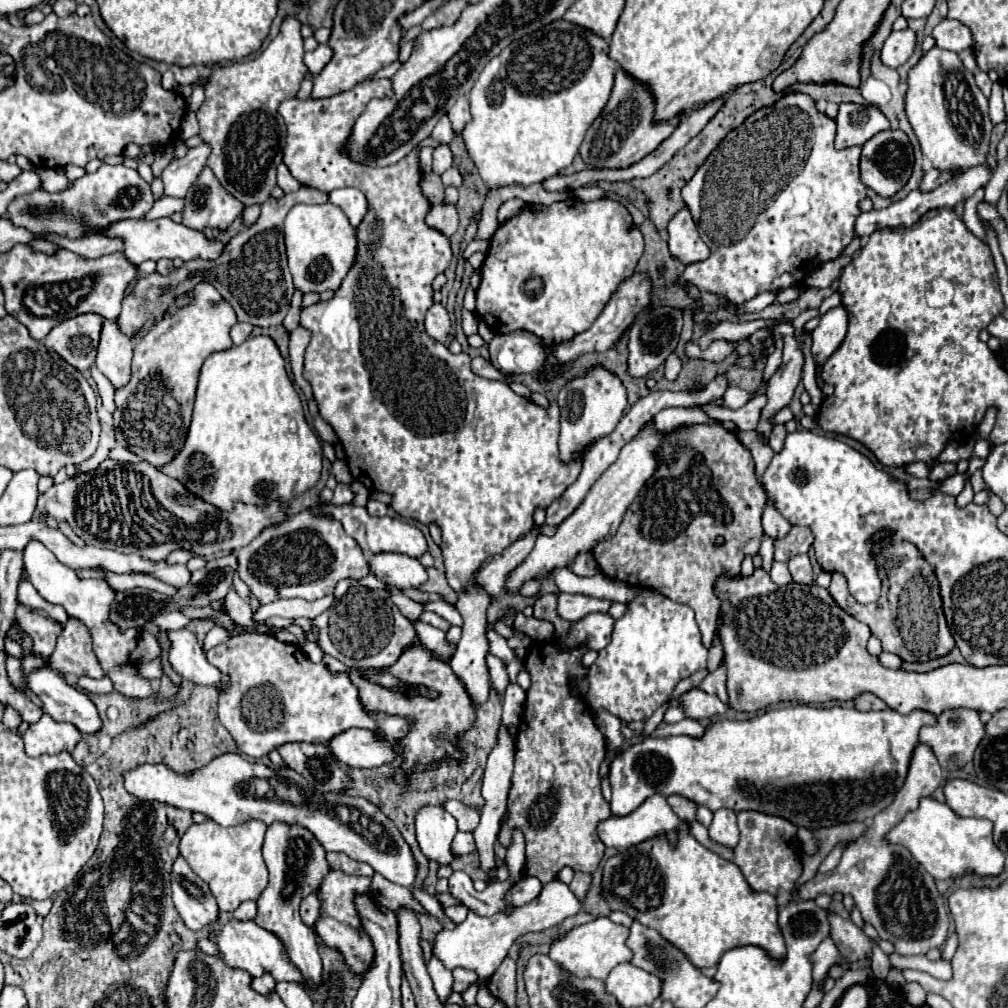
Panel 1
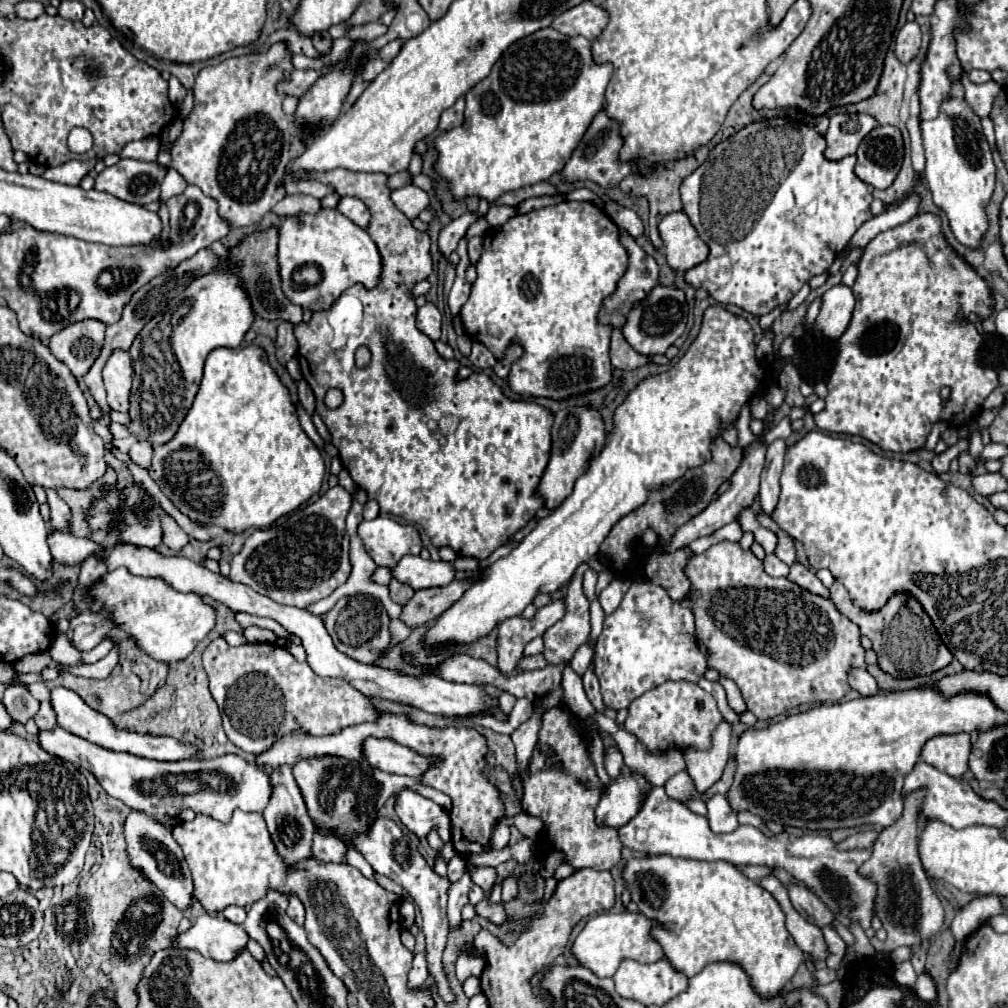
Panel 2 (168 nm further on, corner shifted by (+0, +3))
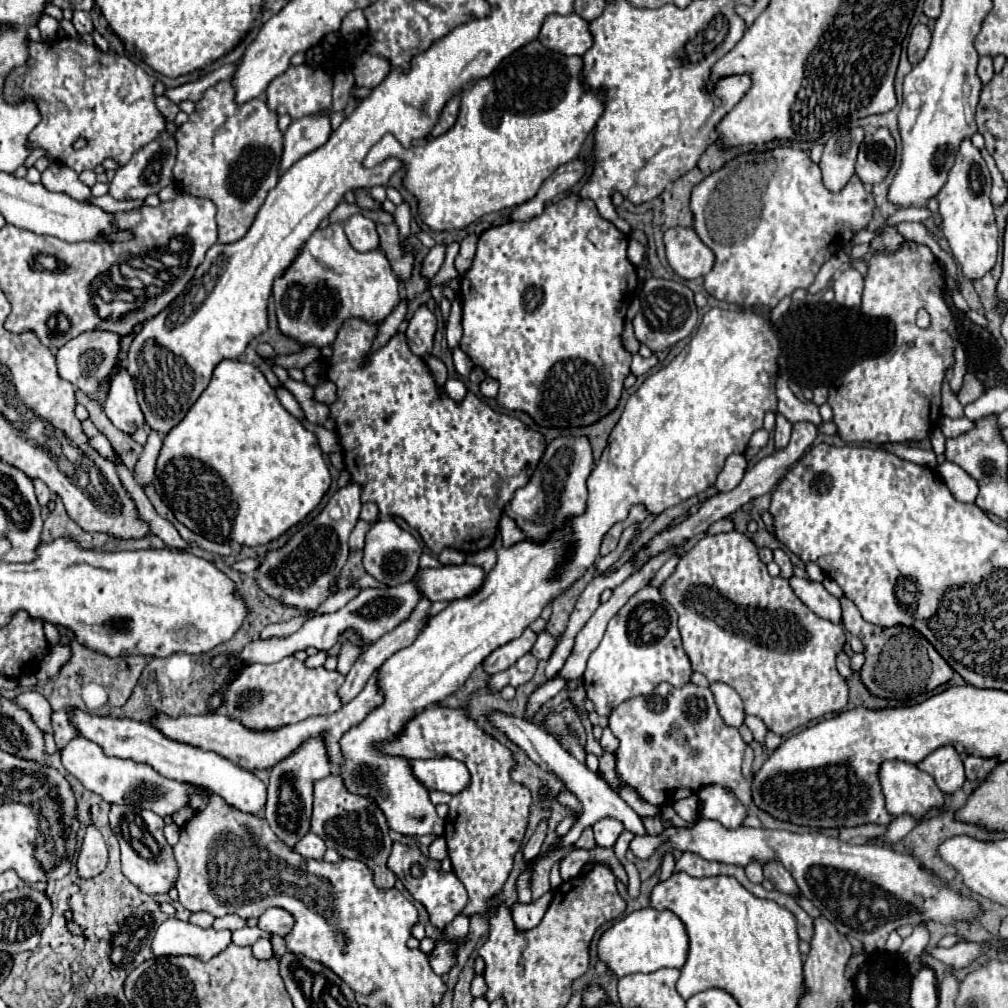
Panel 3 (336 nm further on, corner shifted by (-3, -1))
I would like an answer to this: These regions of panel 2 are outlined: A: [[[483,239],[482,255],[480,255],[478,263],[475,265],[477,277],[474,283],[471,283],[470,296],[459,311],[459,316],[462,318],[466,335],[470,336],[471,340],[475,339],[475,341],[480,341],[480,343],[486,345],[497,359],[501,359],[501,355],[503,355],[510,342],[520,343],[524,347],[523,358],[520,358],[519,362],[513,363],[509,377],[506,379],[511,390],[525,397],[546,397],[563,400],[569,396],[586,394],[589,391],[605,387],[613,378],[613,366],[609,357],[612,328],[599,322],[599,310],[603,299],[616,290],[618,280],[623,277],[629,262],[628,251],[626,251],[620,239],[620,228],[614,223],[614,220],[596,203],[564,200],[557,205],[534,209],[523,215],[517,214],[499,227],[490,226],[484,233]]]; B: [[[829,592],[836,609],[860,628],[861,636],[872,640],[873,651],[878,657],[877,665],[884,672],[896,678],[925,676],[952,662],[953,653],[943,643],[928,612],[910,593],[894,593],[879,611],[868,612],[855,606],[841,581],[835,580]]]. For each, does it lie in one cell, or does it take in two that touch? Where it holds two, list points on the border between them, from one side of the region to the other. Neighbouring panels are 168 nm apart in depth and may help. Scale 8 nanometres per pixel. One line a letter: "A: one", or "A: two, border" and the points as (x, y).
A: one
B: one

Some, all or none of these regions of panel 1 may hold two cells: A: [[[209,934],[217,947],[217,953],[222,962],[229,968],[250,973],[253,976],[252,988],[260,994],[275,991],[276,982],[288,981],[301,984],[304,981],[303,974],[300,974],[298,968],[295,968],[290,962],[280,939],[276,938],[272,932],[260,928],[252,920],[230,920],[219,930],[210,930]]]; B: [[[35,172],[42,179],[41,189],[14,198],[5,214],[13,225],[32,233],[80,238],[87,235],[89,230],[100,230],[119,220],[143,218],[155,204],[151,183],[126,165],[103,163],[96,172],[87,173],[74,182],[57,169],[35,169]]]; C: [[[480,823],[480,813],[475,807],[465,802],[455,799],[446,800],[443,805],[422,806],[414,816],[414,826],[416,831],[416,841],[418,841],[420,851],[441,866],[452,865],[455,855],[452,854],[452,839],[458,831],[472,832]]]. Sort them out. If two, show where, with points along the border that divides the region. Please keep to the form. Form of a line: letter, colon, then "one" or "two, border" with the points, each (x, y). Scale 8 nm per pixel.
A: two, border (253, 977), (268, 972), (275, 982)
B: two, border (73, 182), (67, 189), (59, 192), (41, 189)
C: two, border (443, 805), (454, 818), (459, 830)

